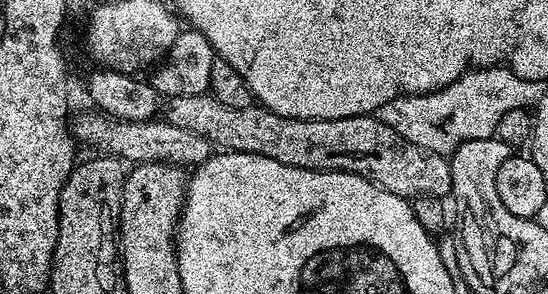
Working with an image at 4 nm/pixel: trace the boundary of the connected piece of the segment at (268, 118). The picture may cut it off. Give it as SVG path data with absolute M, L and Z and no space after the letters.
M211 93L195 94L194 96L178 96L177 98L167 99L166 105L163 107L163 117L170 124L174 124L174 128L186 128L186 132L198 132L198 136L206 136L206 140L212 142L213 147L219 148L224 152L234 154L257 154L258 156L266 156L270 160L278 160L278 164L286 164L294 168L302 168L303 170L333 170L339 174L353 174L354 176L362 176L367 182L372 182L378 188L382 188L386 192L390 192L399 198L407 198L409 200L422 197L429 194L432 197L447 199L452 193L452 164L445 155L431 154L428 150L418 148L414 144L410 144L410 140L402 140L402 136L398 136L398 132L394 132L394 128L386 128L386 124L382 124L379 117L369 116L367 114L359 114L353 118L283 118L278 116L272 110L259 104L254 104L250 108L226 108L226 104L219 102L217 98L212 97Z

